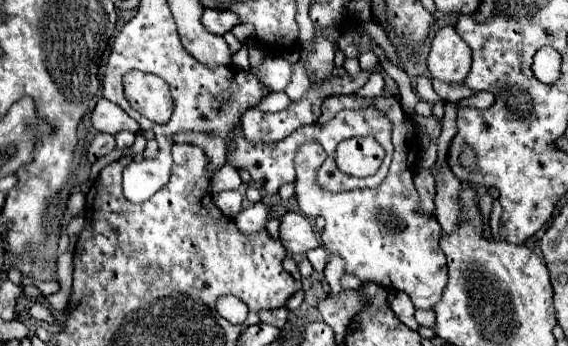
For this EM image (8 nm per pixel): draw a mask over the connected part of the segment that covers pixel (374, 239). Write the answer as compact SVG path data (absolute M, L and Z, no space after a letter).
M333 95L323 101L323 115L335 115L343 109L365 109L375 107L393 125L393 147L395 157L389 167L389 175L375 189L359 189L351 193L327 193L315 187L315 171L325 161L325 151L317 143L301 145L295 165L297 165L297 181L295 195L297 205L303 215L323 217L325 229L321 233L323 247L339 253L347 261L347 273L357 275L363 283L375 281L387 285L387 277L391 285L399 291L405 291L415 307L433 309L439 301L441 291L447 283L447 263L445 255L439 249L439 223L429 213L419 211L419 193L413 185L413 167L419 157L419 139L413 119L401 109L395 97L375 97L359 101L349 95Z

